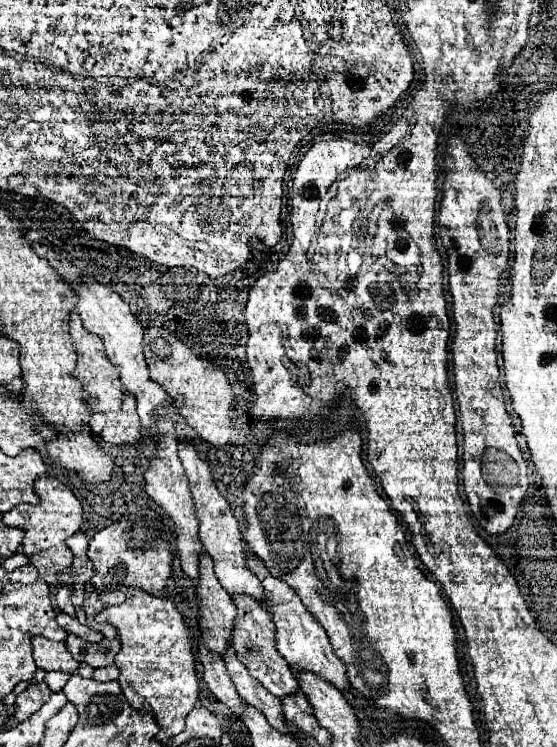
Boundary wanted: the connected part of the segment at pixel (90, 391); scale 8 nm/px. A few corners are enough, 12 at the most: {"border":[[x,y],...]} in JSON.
{"border":[[70,314],[80,380],[92,412],[120,410],[124,388],[104,342]]}

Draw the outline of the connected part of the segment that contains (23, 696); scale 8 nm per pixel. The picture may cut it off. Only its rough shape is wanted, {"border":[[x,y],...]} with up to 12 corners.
{"border":[[46,682],[30,684],[18,694],[14,720],[22,722],[48,698]]}

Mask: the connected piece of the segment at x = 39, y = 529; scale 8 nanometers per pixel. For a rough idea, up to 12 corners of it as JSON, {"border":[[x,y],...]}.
{"border":[[50,476],[4,524],[22,528],[24,554],[46,584],[60,586],[74,558],[64,540],[84,522],[82,504]]}

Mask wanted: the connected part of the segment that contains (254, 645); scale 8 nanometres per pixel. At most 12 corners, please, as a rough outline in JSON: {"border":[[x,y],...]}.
{"border":[[234,596],[238,660],[270,694],[294,696],[298,682],[276,650],[268,610]]}

